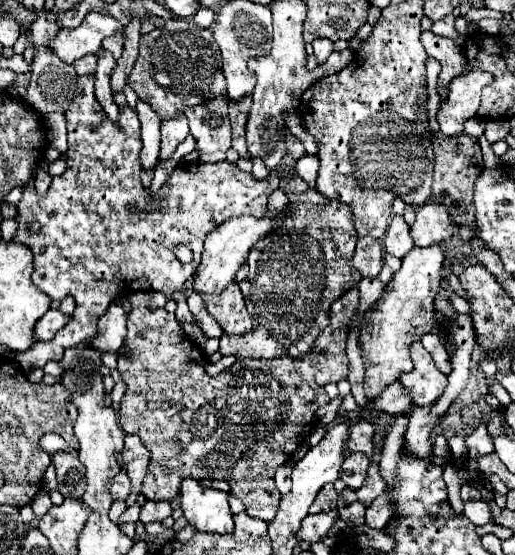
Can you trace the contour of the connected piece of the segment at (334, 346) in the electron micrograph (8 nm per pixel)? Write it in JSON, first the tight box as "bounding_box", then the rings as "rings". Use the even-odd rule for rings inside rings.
{"bounding_box":[118,289,360,523],"rings":[[[350,289],[336,299],[336,303],[332,303],[330,325],[316,337],[316,343],[306,357],[280,357],[270,361],[242,359],[230,367],[230,373],[224,371],[218,377],[208,377],[204,373],[204,353],[200,357],[198,345],[188,341],[174,313],[164,308],[150,307],[150,297],[152,291],[128,293],[132,311],[128,315],[128,333],[124,337],[124,345],[118,351],[118,371],[128,387],[120,401],[118,421],[126,433],[138,435],[144,447],[150,451],[150,465],[142,483],[142,495],[156,503],[170,503],[174,497],[178,497],[180,483],[188,477],[196,481],[224,479],[230,483],[232,495],[244,503],[250,517],[270,523],[280,503],[280,493],[274,485],[274,471],[292,459],[298,445],[314,427],[314,413],[330,401],[324,385],[348,377],[348,359],[344,353],[346,335],[360,303],[360,291]]]}

